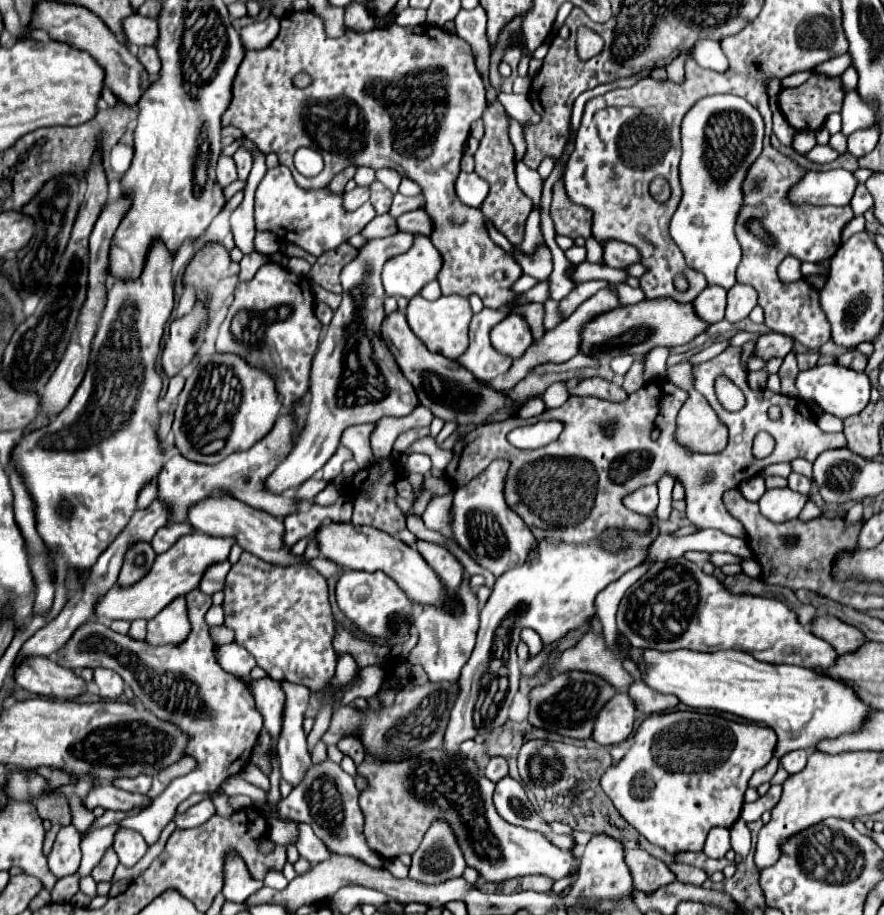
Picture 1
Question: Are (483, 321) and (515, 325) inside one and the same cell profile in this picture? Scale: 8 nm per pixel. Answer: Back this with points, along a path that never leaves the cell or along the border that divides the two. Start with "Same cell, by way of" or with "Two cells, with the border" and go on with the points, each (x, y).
Two cells, with the border (512, 312), (491, 329), (490, 338), (498, 352), (507, 354), (513, 359)

